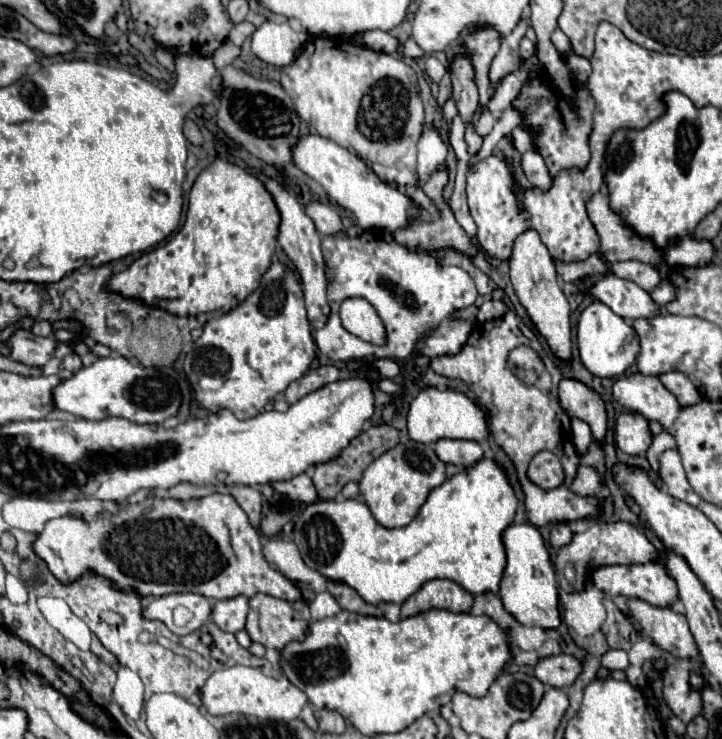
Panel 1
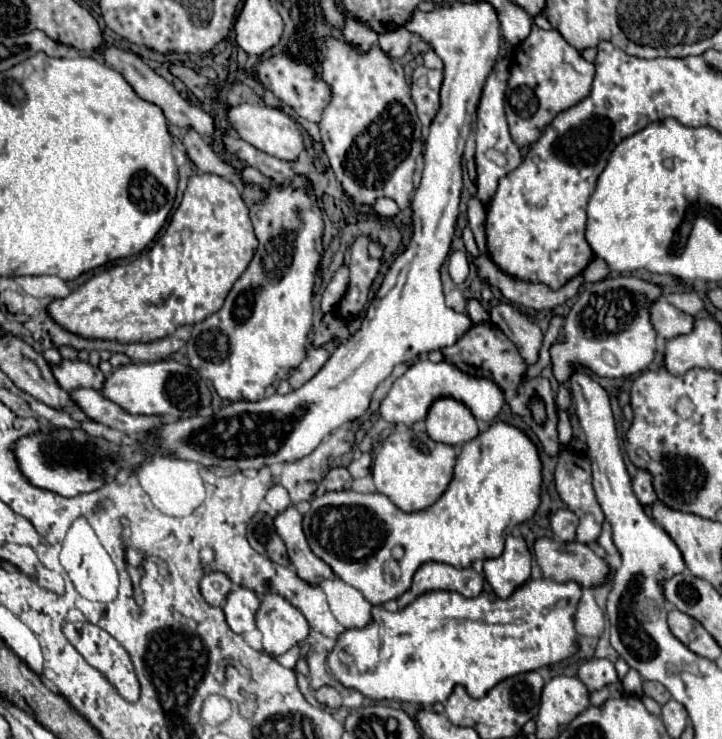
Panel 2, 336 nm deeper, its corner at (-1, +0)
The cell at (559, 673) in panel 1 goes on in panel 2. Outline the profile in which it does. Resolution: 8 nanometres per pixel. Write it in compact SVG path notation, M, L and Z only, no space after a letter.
M592 658L592 660L584 662L578 670L578 678L586 684L586 688L590 692L602 690L608 684L620 682L618 676L616 676L614 664L610 660L598 660L598 658Z

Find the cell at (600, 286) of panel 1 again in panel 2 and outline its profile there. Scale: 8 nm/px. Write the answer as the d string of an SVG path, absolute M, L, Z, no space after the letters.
M658 300L652 306L652 324L656 332L668 340L668 338L676 338L692 332L694 318L680 312L676 306L668 304L666 300Z

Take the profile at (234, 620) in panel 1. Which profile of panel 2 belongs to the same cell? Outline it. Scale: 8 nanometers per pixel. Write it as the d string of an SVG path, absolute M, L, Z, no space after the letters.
M244 586L234 588L224 604L224 614L228 626L242 634L256 628L256 610L260 608L260 598L254 590L248 590Z

